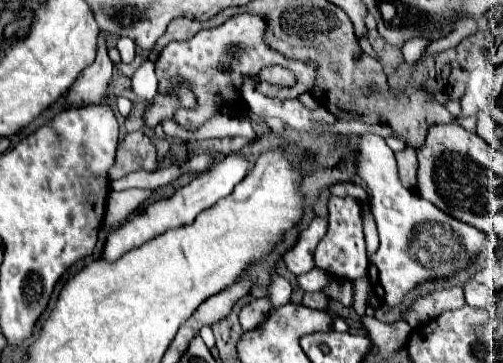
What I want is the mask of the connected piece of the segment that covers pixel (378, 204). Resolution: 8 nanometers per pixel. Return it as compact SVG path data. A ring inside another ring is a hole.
M366 133L358 139L346 139L344 143L350 149L356 149L356 171L372 191L370 205L372 205L372 213L376 215L380 247L374 255L370 255L368 279L382 303L398 305L402 295L408 293L420 281L434 279L434 277L450 277L458 267L466 267L470 263L470 259L476 255L474 233L482 233L482 231L474 231L474 227L466 227L466 223L458 223L456 219L450 219L450 215L444 215L442 211L438 211L438 207L434 207L432 203L426 203L426 199L422 199L418 193L406 189L398 179L394 153L382 137Z

